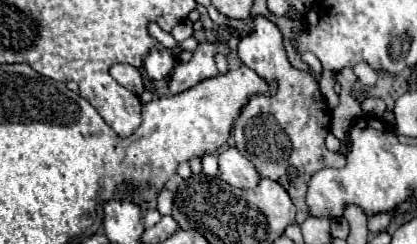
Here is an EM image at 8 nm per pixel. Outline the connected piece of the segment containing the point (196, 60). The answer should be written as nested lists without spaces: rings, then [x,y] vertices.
[[[211,39],[211,41],[203,41],[197,45],[197,49],[193,51],[191,59],[187,63],[179,63],[171,75],[171,83],[169,83],[169,91],[171,93],[181,93],[191,89],[193,85],[197,85],[203,79],[215,77],[219,75],[217,67],[215,67],[215,55],[229,55],[231,49],[227,47],[227,43],[219,41],[219,39]]]

